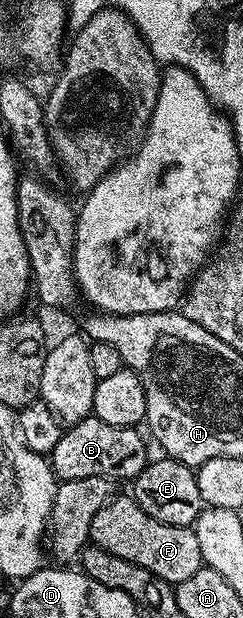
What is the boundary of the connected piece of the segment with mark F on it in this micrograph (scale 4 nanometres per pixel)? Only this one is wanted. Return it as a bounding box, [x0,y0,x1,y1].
[88,497,204,585]

